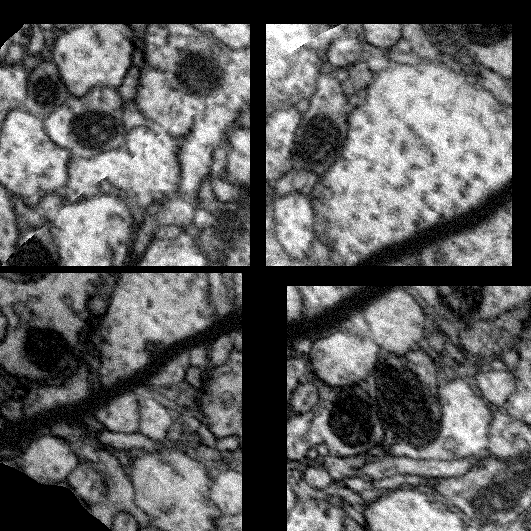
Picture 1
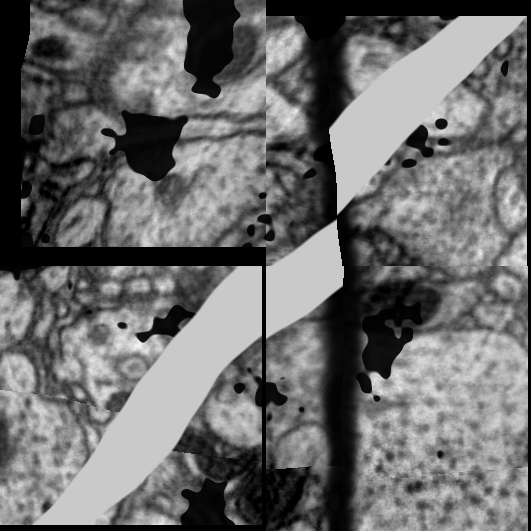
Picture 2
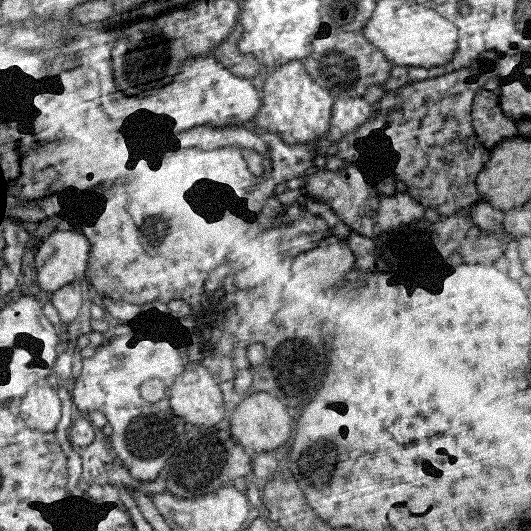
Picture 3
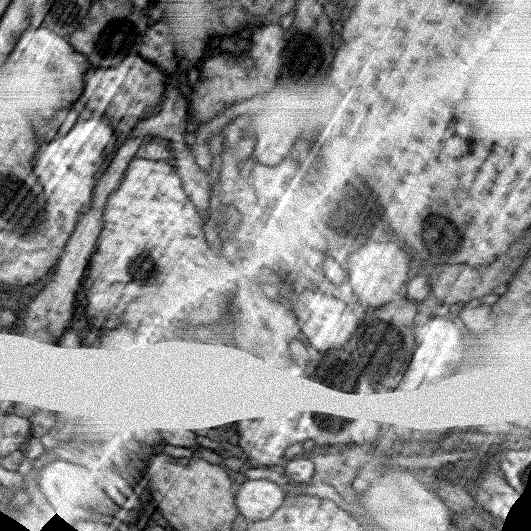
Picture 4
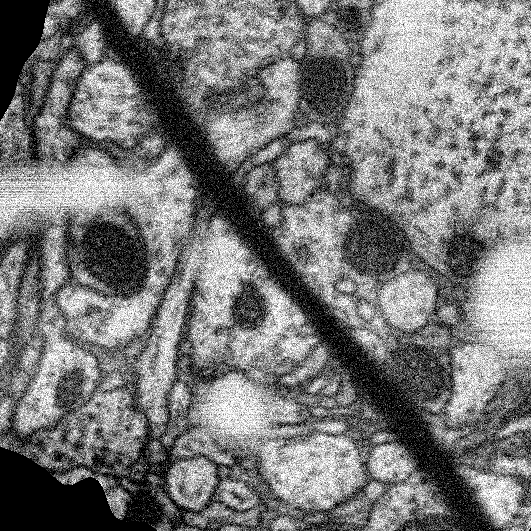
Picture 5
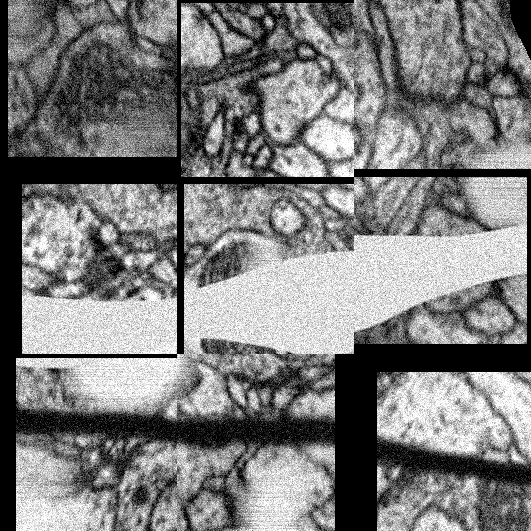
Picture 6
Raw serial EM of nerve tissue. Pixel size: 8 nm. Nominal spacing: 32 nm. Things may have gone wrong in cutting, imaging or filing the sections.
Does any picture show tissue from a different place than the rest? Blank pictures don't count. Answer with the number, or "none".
6

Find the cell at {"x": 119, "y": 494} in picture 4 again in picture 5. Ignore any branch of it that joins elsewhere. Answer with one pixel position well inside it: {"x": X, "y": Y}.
{"x": 235, "y": 493}

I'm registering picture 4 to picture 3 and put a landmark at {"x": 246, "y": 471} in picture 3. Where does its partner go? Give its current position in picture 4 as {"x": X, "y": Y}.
{"x": 413, "y": 309}

